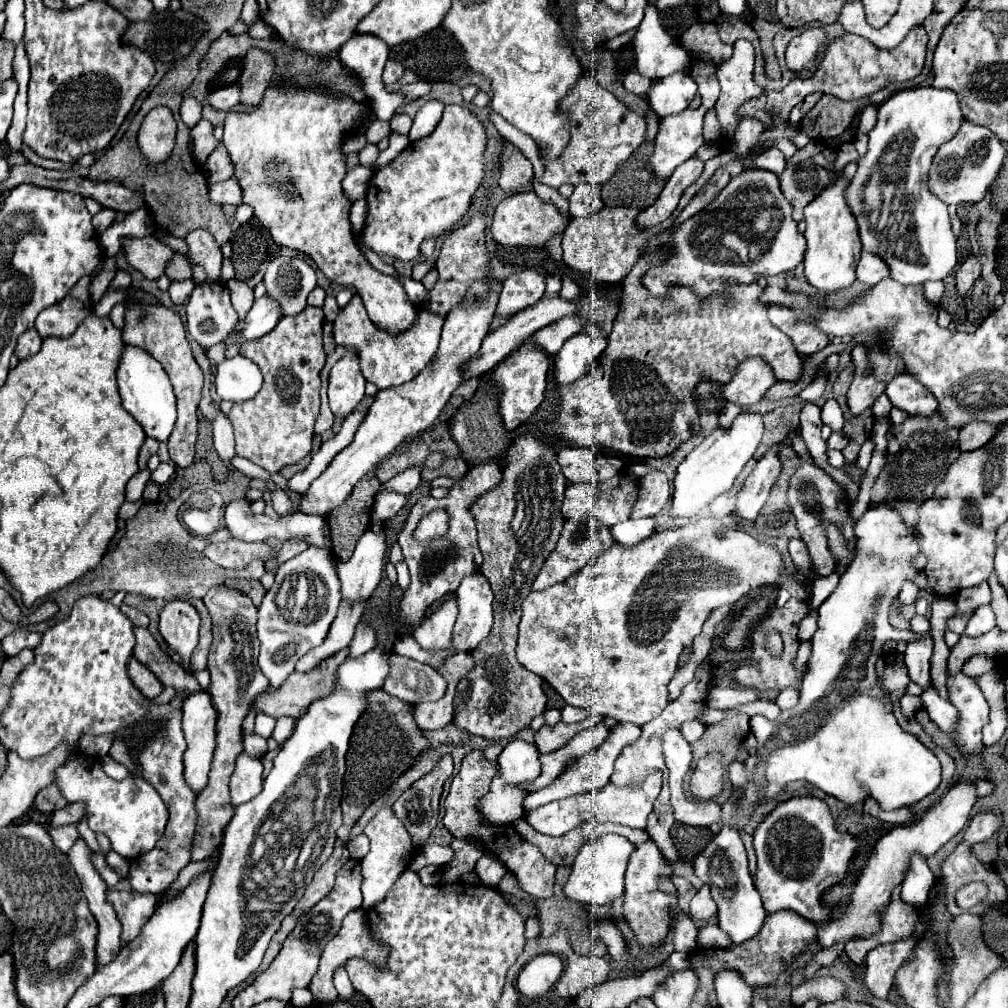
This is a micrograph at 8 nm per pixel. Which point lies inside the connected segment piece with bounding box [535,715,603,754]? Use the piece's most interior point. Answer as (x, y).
(550, 738)

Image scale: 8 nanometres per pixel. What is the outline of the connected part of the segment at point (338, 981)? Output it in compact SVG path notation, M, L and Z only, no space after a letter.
M339 966L339 968L335 970L333 976L334 986L341 1000L349 1000L349 998L351 998L351 994L355 992L355 990L353 990L353 986L351 986L351 982L349 982L349 980L345 980L345 976L347 976L345 966Z

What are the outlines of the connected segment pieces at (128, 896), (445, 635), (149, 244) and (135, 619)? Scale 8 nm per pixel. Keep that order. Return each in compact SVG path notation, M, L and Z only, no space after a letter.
M107 892L107 900L113 906L121 922L121 940L131 942L141 932L143 924L153 916L157 898L139 892Z
M453 596L413 630L413 638L423 648L429 650L445 648L445 644L449 644L449 636L455 620L457 620L457 598Z
M153 236L127 238L123 240L123 250L125 250L127 262L135 270L139 270L147 280L159 280L165 274L167 262L175 254L173 248L155 240Z
M121 604L121 610L129 616L129 620L131 620L135 626L147 626L147 624L149 624L149 618L147 618L141 610L137 610L137 608L133 608L133 606L127 606L127 604Z

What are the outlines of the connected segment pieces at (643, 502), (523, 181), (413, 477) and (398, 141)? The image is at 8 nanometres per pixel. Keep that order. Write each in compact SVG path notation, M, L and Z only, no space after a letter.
M655 472L653 476L645 476L639 480L639 498L631 510L631 518L657 516L671 496L667 476L663 472Z
M505 142L503 156L505 156L505 160L501 166L499 186L505 194L515 194L515 192L519 192L519 188L527 186L533 180L533 166L521 154L521 150L509 142Z
M407 468L405 472L397 474L393 480L389 480L383 488L393 488L395 492L409 494L421 484L421 468Z
M391 134L391 136L389 136L389 148L387 148L383 154L379 154L379 158L377 158L377 162L371 166L371 170L373 170L373 168L381 168L381 166L389 164L391 160L395 160L395 158L407 148L407 144L409 144L409 138L407 138L407 136Z

